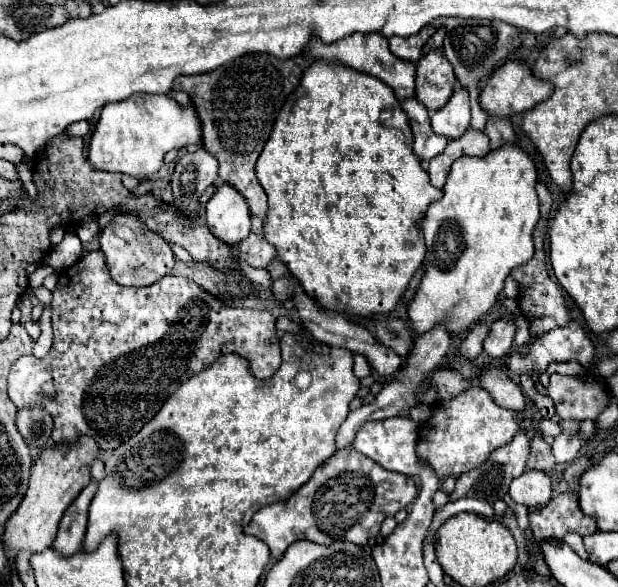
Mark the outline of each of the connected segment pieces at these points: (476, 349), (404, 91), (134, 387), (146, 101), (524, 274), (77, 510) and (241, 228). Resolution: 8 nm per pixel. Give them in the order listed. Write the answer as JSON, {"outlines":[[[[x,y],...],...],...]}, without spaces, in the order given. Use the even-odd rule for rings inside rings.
{"outlines":[[[[475,323],[475,325],[465,333],[465,337],[463,337],[461,345],[459,345],[461,357],[471,359],[471,361],[477,359],[479,353],[483,351],[483,341],[485,341],[485,337],[487,337],[487,331],[489,331],[489,327],[487,327],[485,323]]],[[[353,33],[345,39],[341,39],[339,43],[331,43],[331,45],[325,45],[321,41],[313,41],[311,47],[307,47],[305,55],[319,57],[319,59],[325,59],[325,61],[337,61],[337,63],[343,63],[343,65],[347,65],[355,71],[373,75],[373,77],[381,79],[383,83],[387,83],[395,91],[395,97],[399,101],[415,97],[415,65],[413,63],[403,63],[403,59],[395,59],[395,55],[391,55],[391,51],[389,51],[387,39],[381,37],[379,33],[367,33],[367,35]]],[[[91,251],[91,253],[85,253],[73,267],[65,269],[59,273],[59,283],[53,291],[53,301],[51,301],[51,309],[53,309],[53,347],[51,351],[47,353],[45,359],[35,359],[35,357],[23,357],[19,361],[13,363],[11,367],[11,373],[9,373],[9,397],[11,401],[15,403],[17,409],[23,409],[23,407],[43,407],[47,413],[53,415],[53,433],[51,433],[51,439],[55,443],[71,443],[75,441],[79,435],[91,435],[93,439],[99,441],[101,449],[117,449],[121,443],[125,443],[129,437],[133,437],[145,423],[149,423],[157,413],[159,409],[163,407],[163,403],[167,401],[167,397],[181,385],[185,383],[189,377],[193,377],[195,373],[203,371],[205,367],[209,367],[219,355],[225,355],[225,353],[237,353],[245,359],[249,359],[251,363],[251,371],[257,379],[267,379],[271,377],[279,365],[281,365],[281,353],[279,353],[279,341],[275,341],[275,317],[267,311],[259,311],[259,309],[227,309],[225,303],[221,299],[215,299],[215,295],[211,295],[209,291],[203,291],[203,287],[199,287],[197,283],[193,283],[191,279],[185,279],[185,277],[175,277],[175,275],[165,275],[163,279],[159,279],[157,283],[149,285],[149,287],[123,287],[119,283],[115,283],[111,277],[109,277],[109,271],[107,271],[107,265],[105,265],[105,257],[101,251]],[[51,381],[55,385],[55,395],[53,397],[47,397],[43,391],[41,391],[41,385]]],[[[131,95],[125,101],[109,103],[107,107],[103,107],[95,133],[91,135],[89,159],[101,171],[127,173],[139,179],[147,179],[161,169],[167,151],[183,149],[195,143],[201,143],[201,123],[199,123],[199,115],[195,115],[193,105],[181,107],[171,95]]],[[[537,183],[537,195],[539,195],[539,203],[541,203],[541,219],[535,227],[535,255],[529,263],[511,271],[513,279],[519,283],[517,303],[519,303],[519,309],[521,309],[523,317],[527,321],[535,321],[535,319],[541,319],[541,317],[553,317],[557,321],[557,325],[567,325],[571,319],[569,319],[569,313],[567,313],[567,307],[565,307],[565,299],[563,299],[557,283],[553,283],[553,279],[549,277],[549,271],[547,271],[547,265],[545,265],[545,249],[543,249],[545,229],[549,227],[549,211],[551,211],[553,201],[551,201],[551,193],[547,191],[547,187],[543,183]]],[[[93,481],[79,493],[79,497],[65,511],[65,515],[59,523],[57,539],[53,543],[53,547],[57,551],[61,551],[63,555],[73,555],[75,551],[81,549],[85,531],[87,531],[87,511],[89,511],[95,491],[97,491],[97,483]]],[[[221,183],[205,205],[205,219],[213,235],[229,245],[237,245],[251,231],[251,213],[247,201],[235,187]]]]}

